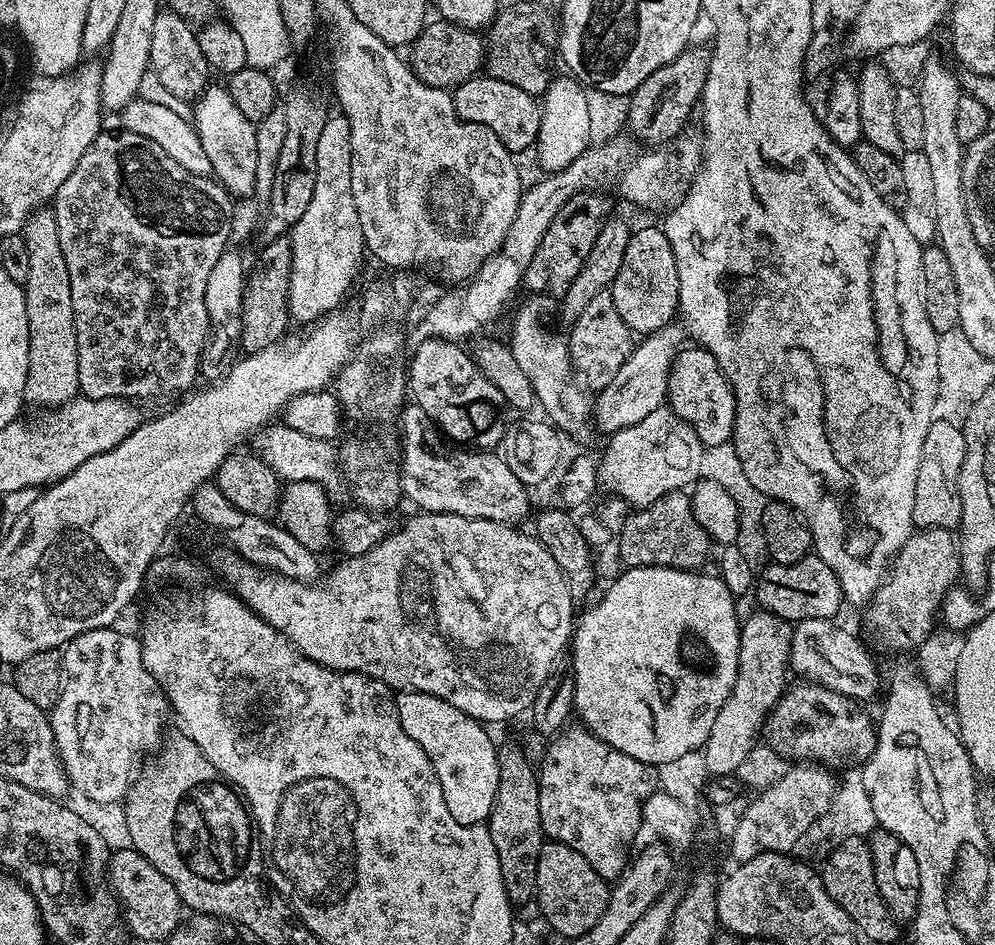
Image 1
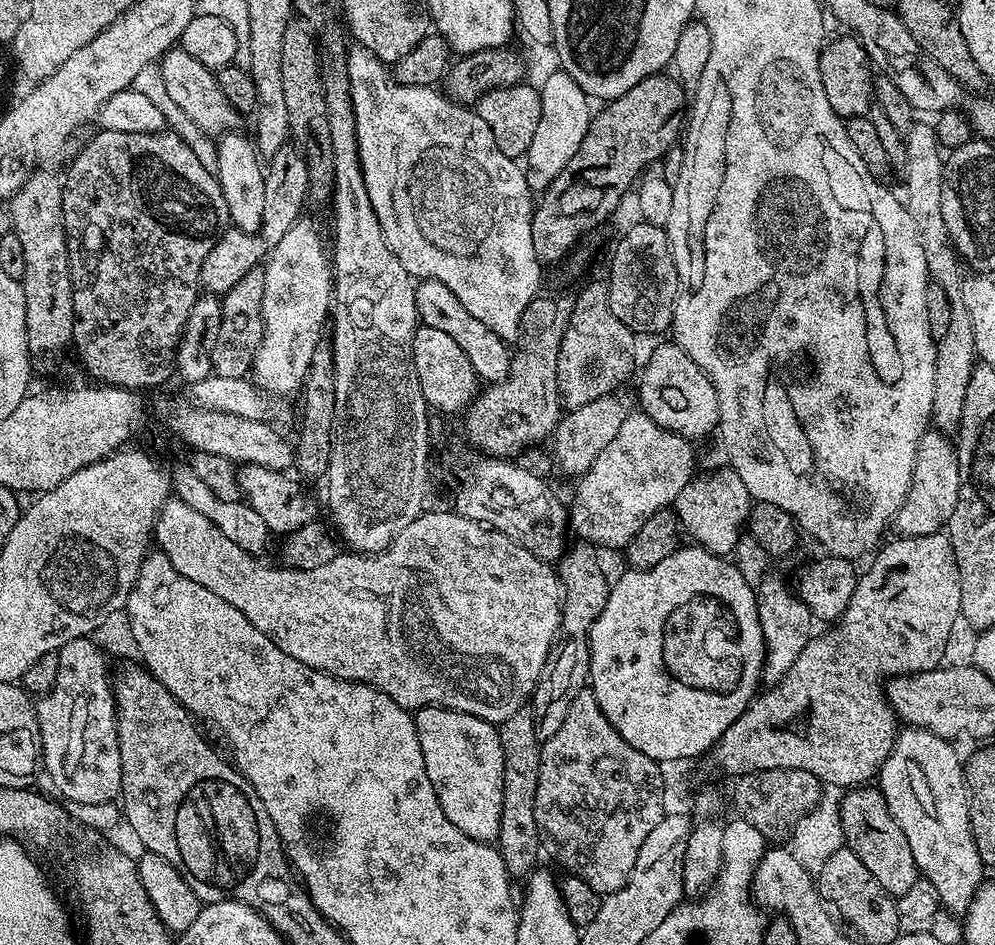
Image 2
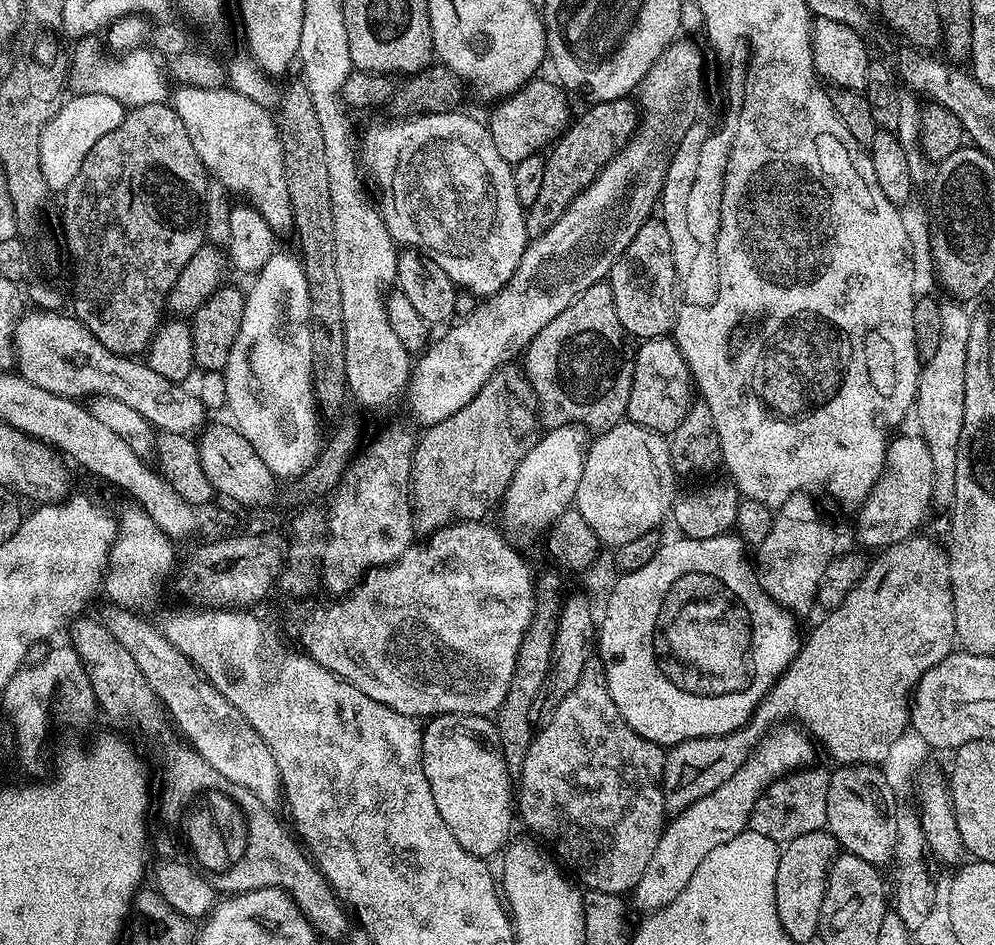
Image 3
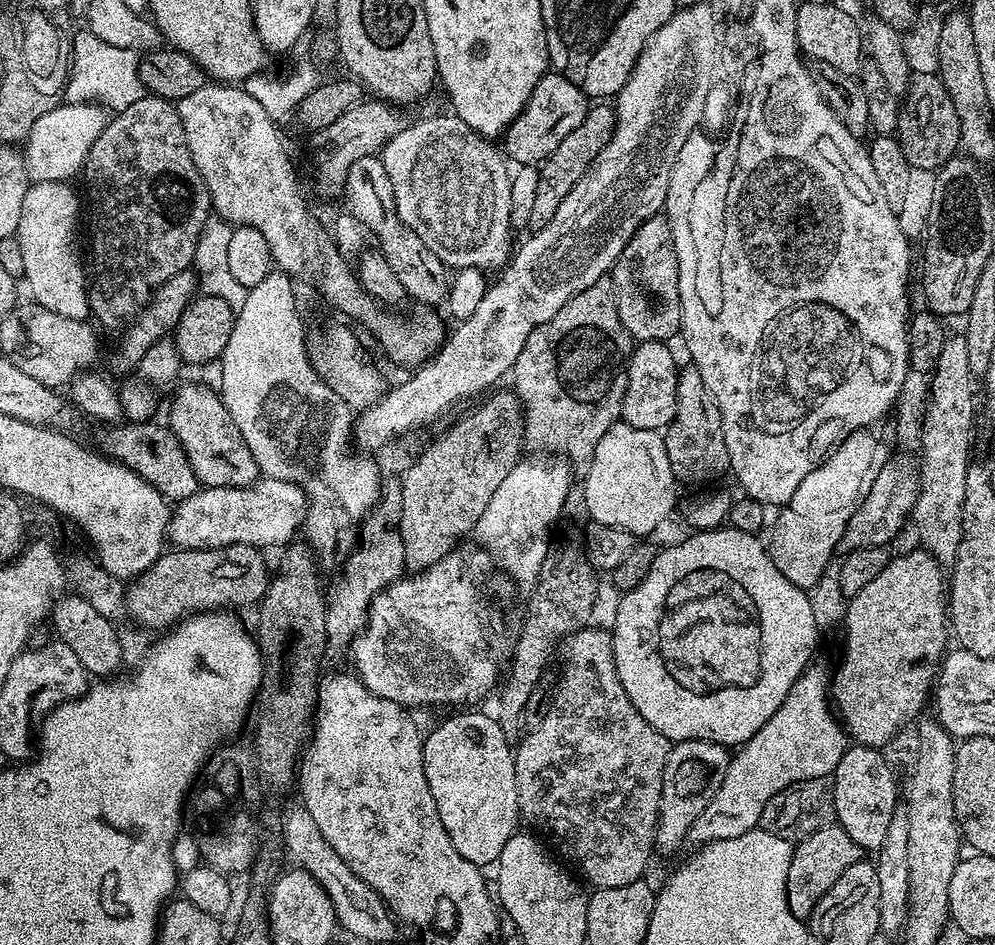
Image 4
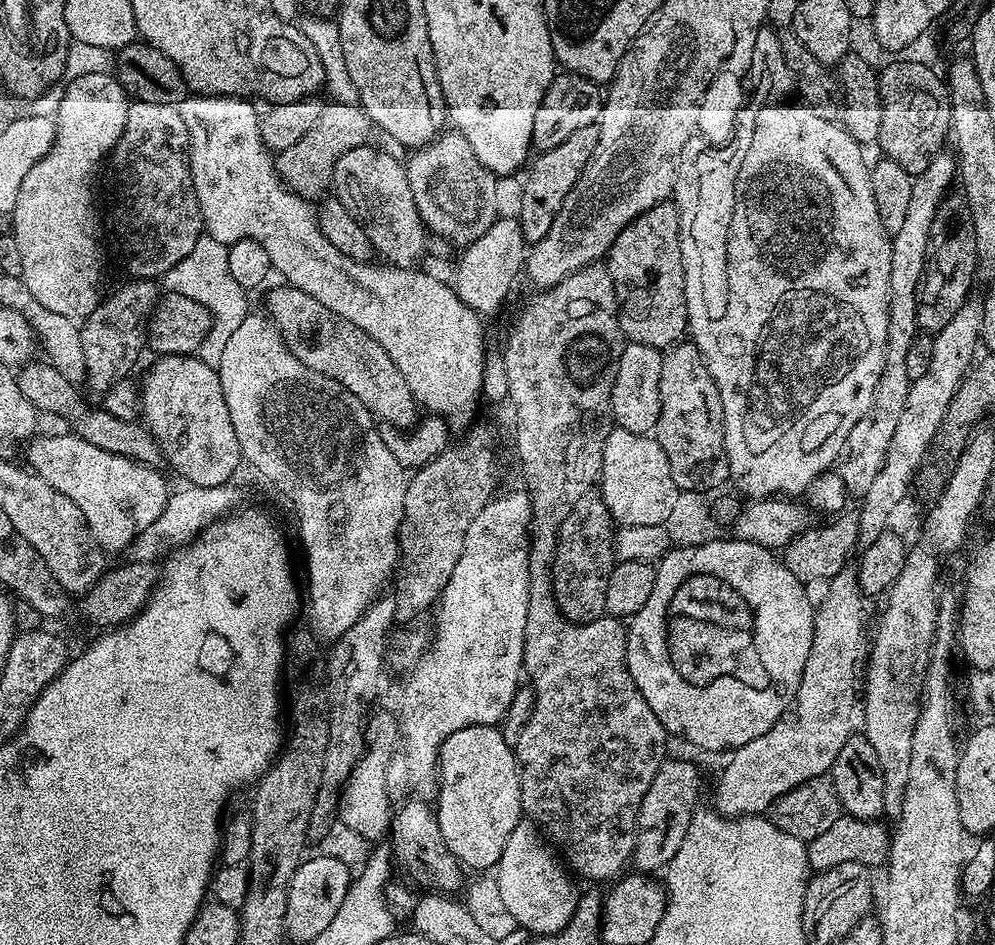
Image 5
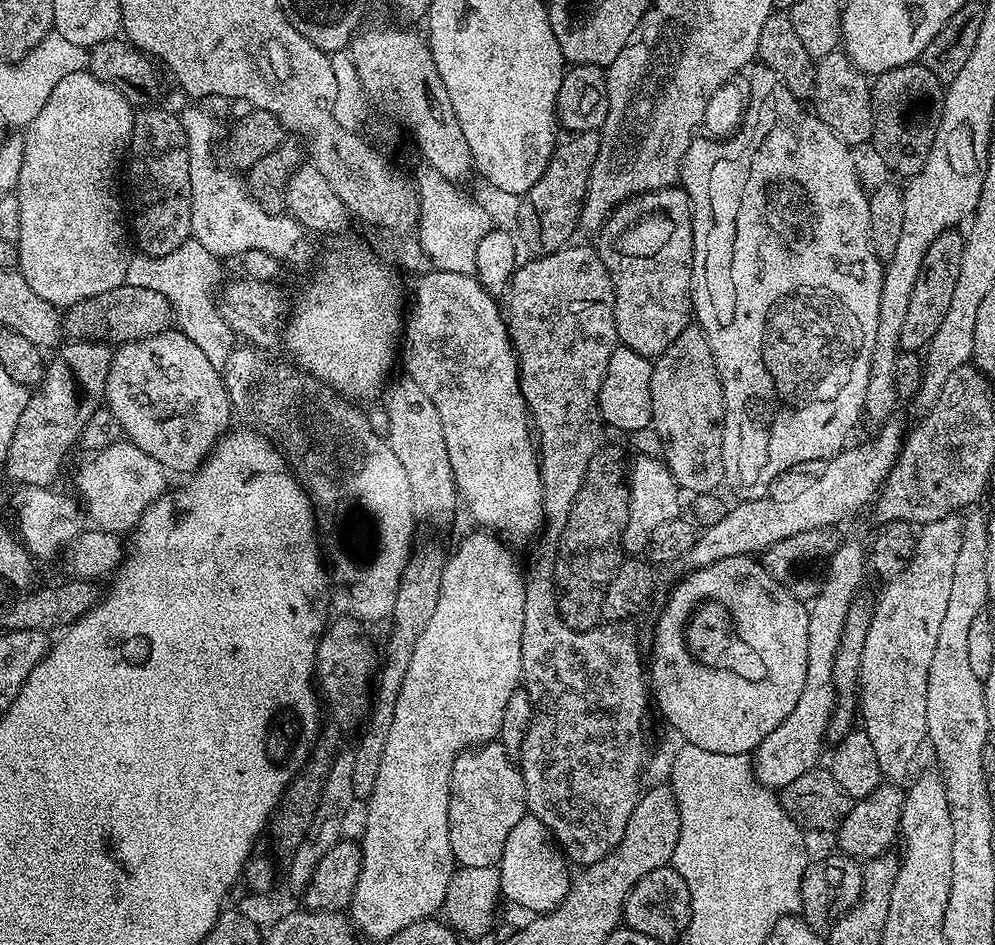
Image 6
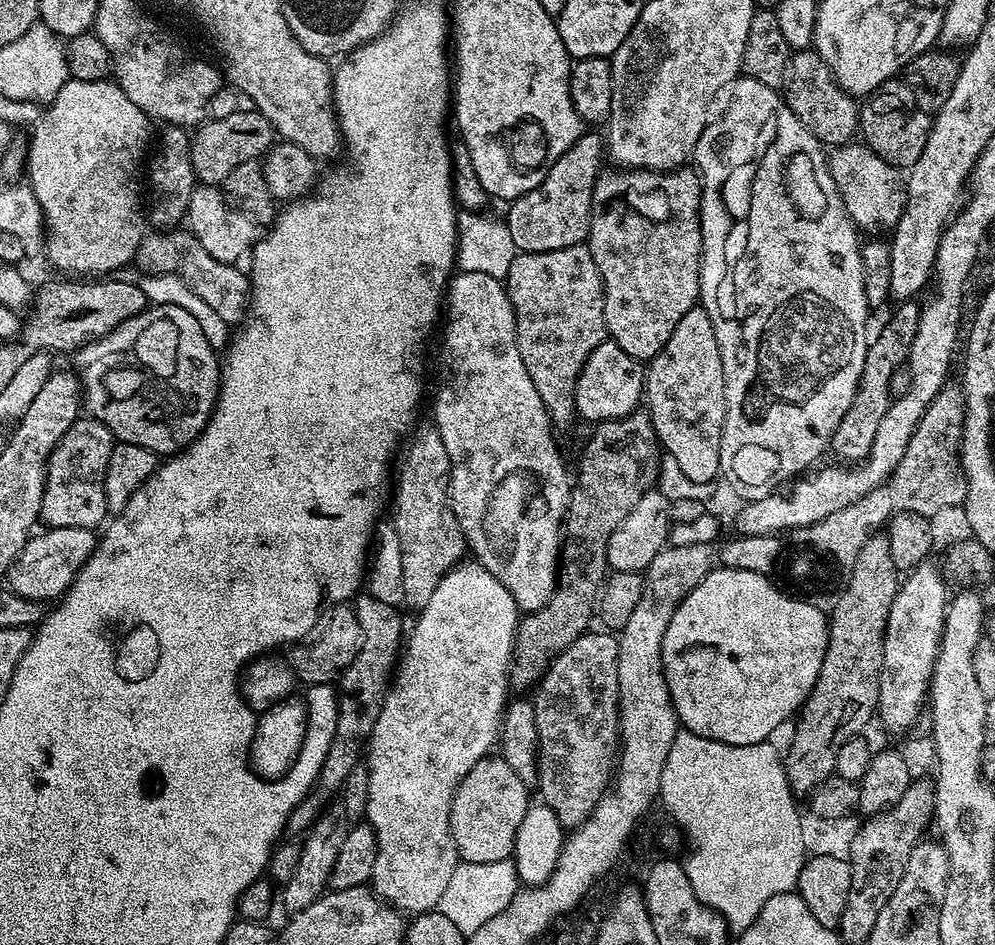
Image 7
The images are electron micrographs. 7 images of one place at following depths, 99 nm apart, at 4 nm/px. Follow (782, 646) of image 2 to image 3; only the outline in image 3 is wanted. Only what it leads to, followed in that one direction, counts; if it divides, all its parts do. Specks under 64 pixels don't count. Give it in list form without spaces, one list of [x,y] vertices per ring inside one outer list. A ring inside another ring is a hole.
[[[804,494],[792,496],[775,509],[769,537],[754,548],[754,567],[762,590],[780,608],[800,616],[817,607],[818,582],[838,552],[831,526],[824,524],[819,510],[808,500]]]

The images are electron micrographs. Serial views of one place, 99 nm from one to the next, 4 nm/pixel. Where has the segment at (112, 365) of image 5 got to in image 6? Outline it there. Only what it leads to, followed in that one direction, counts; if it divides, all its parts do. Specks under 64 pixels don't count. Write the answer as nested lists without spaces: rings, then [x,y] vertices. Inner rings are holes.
[[[72,340],[64,346],[53,360],[51,357],[47,361],[44,379],[31,393],[10,441],[3,471],[16,486],[47,488],[55,485],[68,451],[77,447],[86,422],[90,422],[90,414],[105,403],[104,391],[113,349],[95,340]]]

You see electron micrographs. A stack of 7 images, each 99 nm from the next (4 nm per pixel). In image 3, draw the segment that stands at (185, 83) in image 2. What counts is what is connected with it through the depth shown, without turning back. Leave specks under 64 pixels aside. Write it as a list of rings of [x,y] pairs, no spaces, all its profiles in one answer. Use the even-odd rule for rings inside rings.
[[[188,85],[177,87],[171,93],[170,103],[178,118],[182,118],[182,126],[186,126],[186,134],[190,134],[190,142],[194,142],[194,150],[198,150],[198,158],[209,177],[222,182],[233,193],[242,192],[247,203],[257,208],[273,230],[279,229],[283,220],[291,221],[280,135],[273,113],[263,103],[252,101],[228,86],[202,90]]]

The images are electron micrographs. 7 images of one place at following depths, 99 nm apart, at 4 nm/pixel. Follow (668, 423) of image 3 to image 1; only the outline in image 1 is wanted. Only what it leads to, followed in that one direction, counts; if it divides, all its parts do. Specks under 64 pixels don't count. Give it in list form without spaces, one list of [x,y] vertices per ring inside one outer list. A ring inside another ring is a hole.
[[[681,347],[668,375],[667,407],[672,409],[682,422],[686,422],[698,434],[705,447],[721,445],[731,441],[736,417],[736,399],[724,371],[718,366],[714,354],[704,348]]]

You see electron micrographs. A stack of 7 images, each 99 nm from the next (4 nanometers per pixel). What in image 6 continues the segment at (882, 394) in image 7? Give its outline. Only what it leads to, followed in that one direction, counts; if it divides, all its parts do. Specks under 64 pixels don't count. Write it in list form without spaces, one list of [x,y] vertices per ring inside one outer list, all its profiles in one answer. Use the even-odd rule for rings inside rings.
[[[949,230],[938,234],[926,250],[926,258],[922,258],[922,270],[918,270],[918,282],[914,282],[914,291],[910,294],[910,306],[906,310],[906,318],[902,325],[901,349],[905,352],[920,352],[927,349],[928,343],[938,334],[938,326],[942,326],[942,317],[950,306],[954,295],[954,282],[958,282],[958,266],[962,262],[962,250],[964,249],[965,233],[960,230]]]

